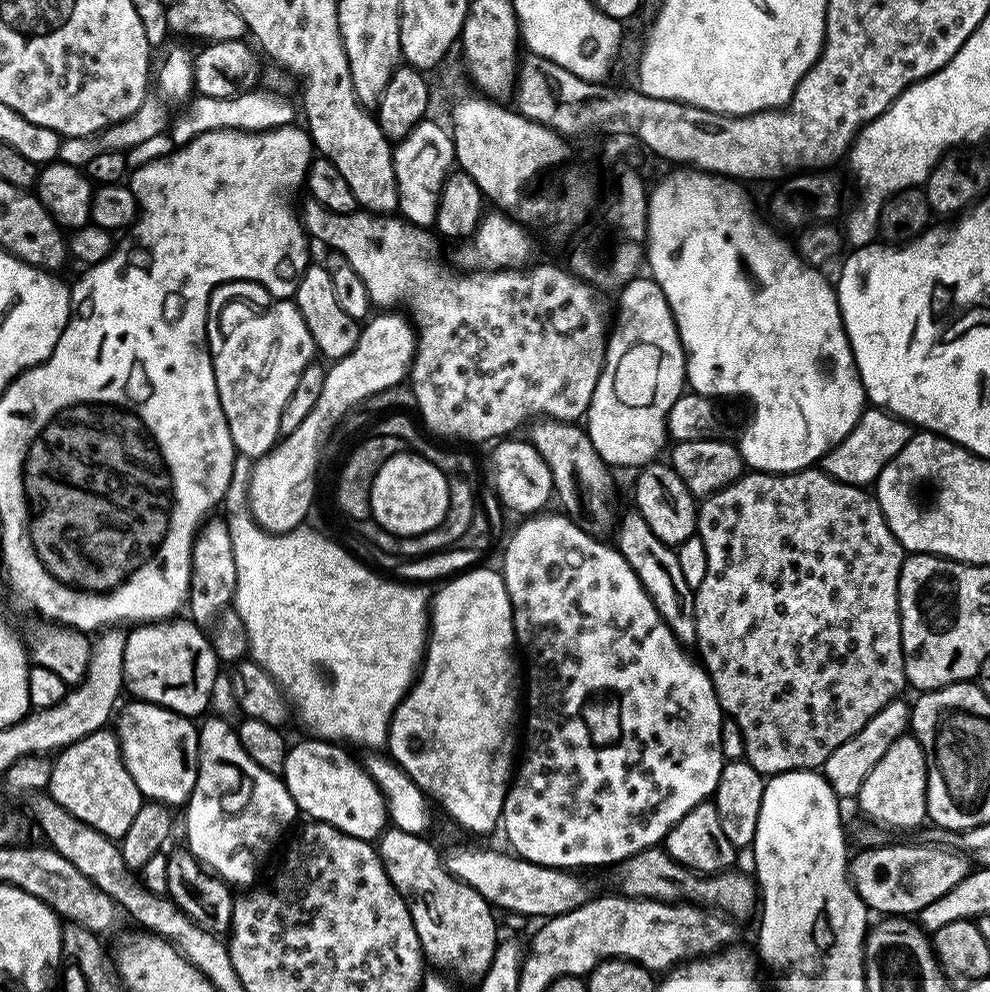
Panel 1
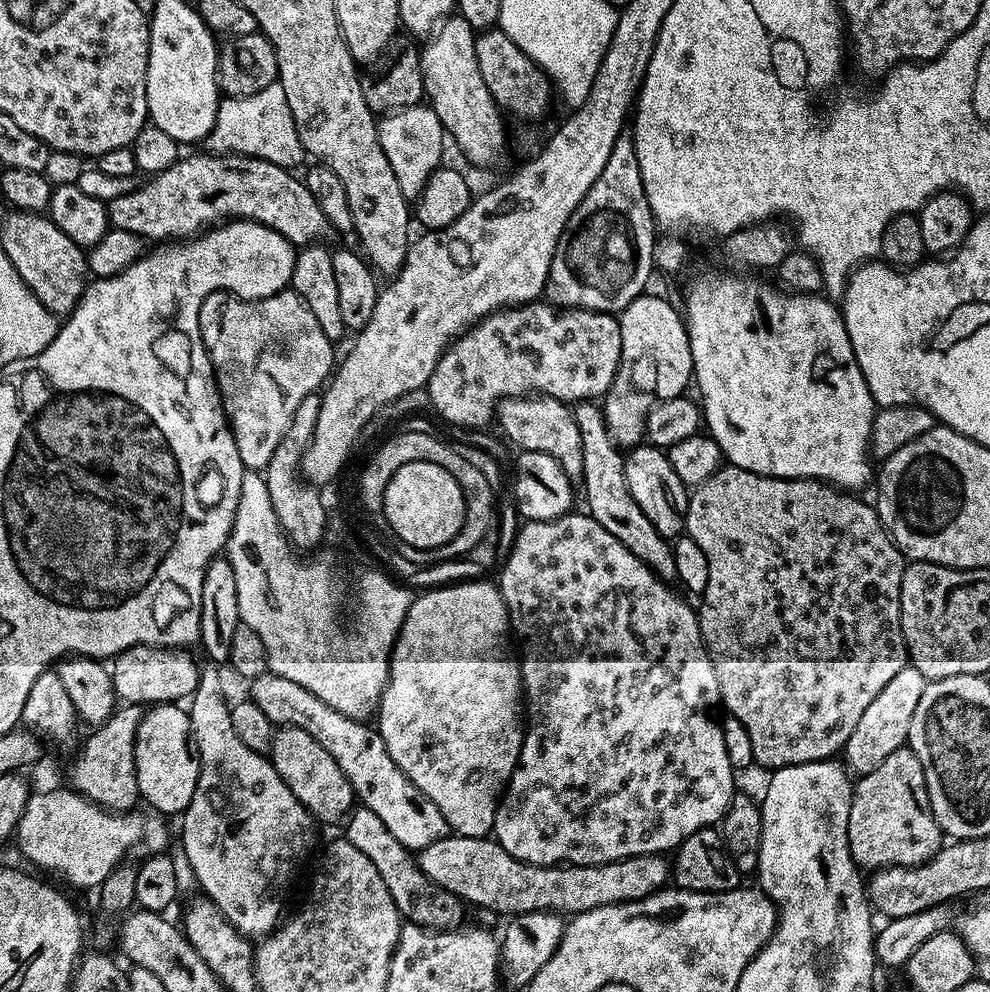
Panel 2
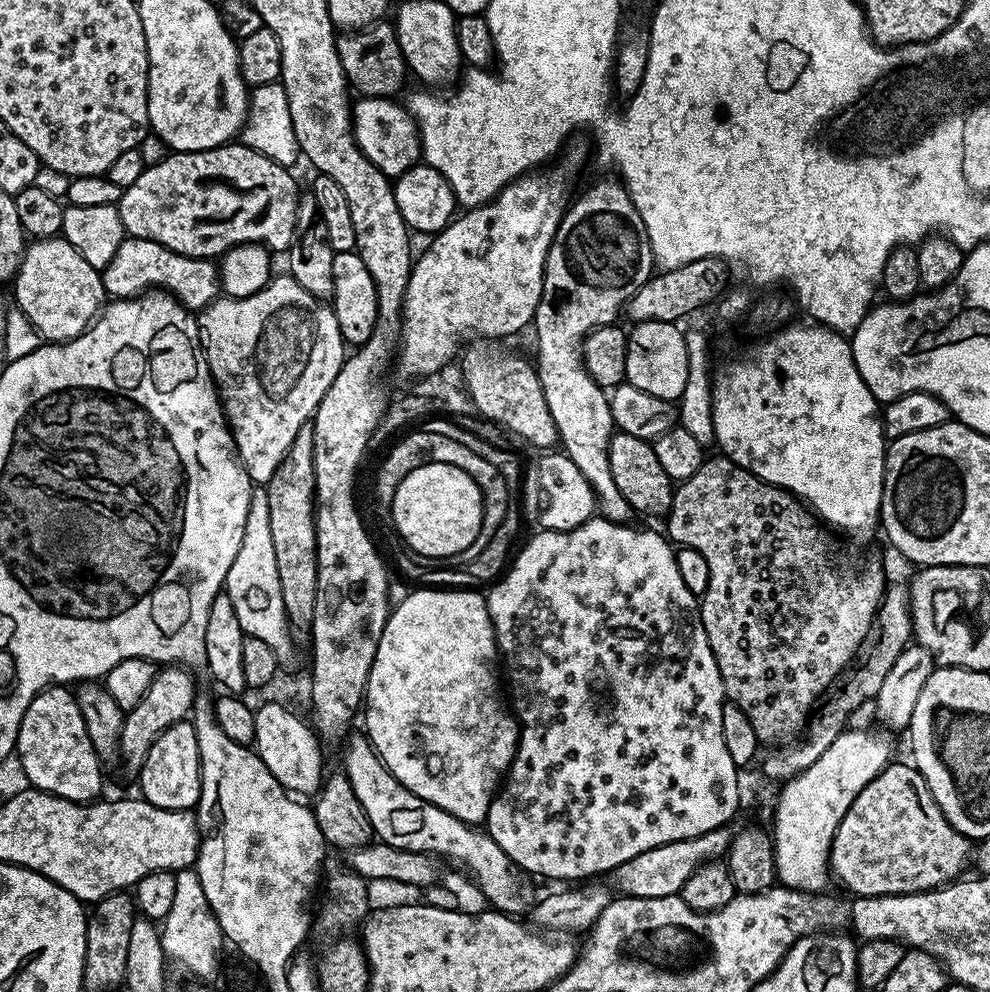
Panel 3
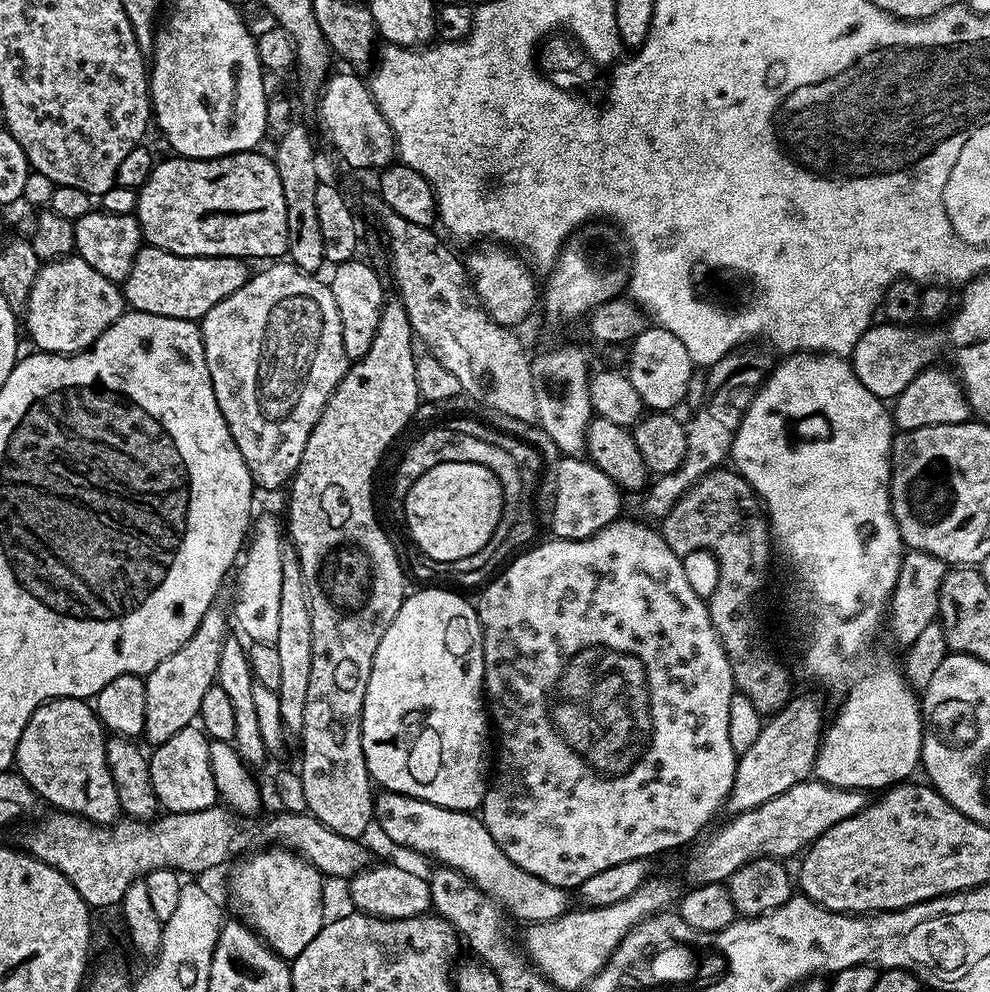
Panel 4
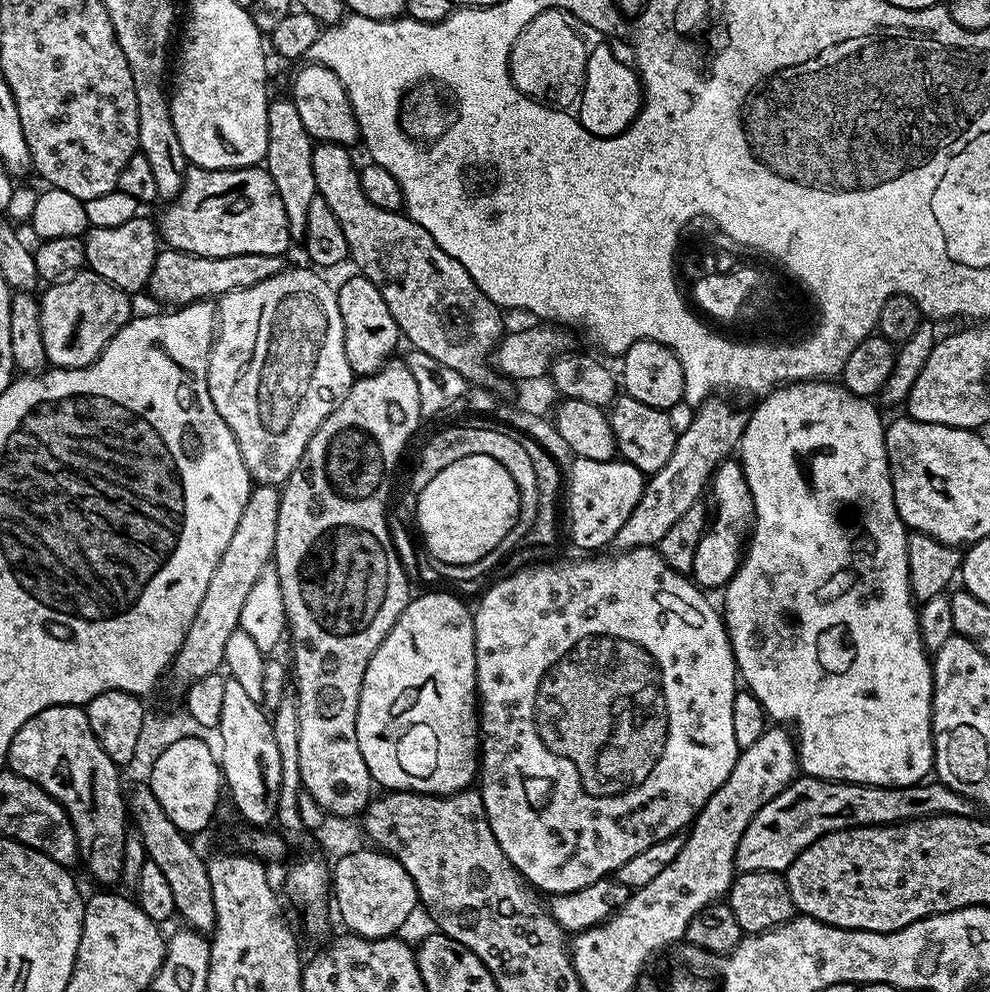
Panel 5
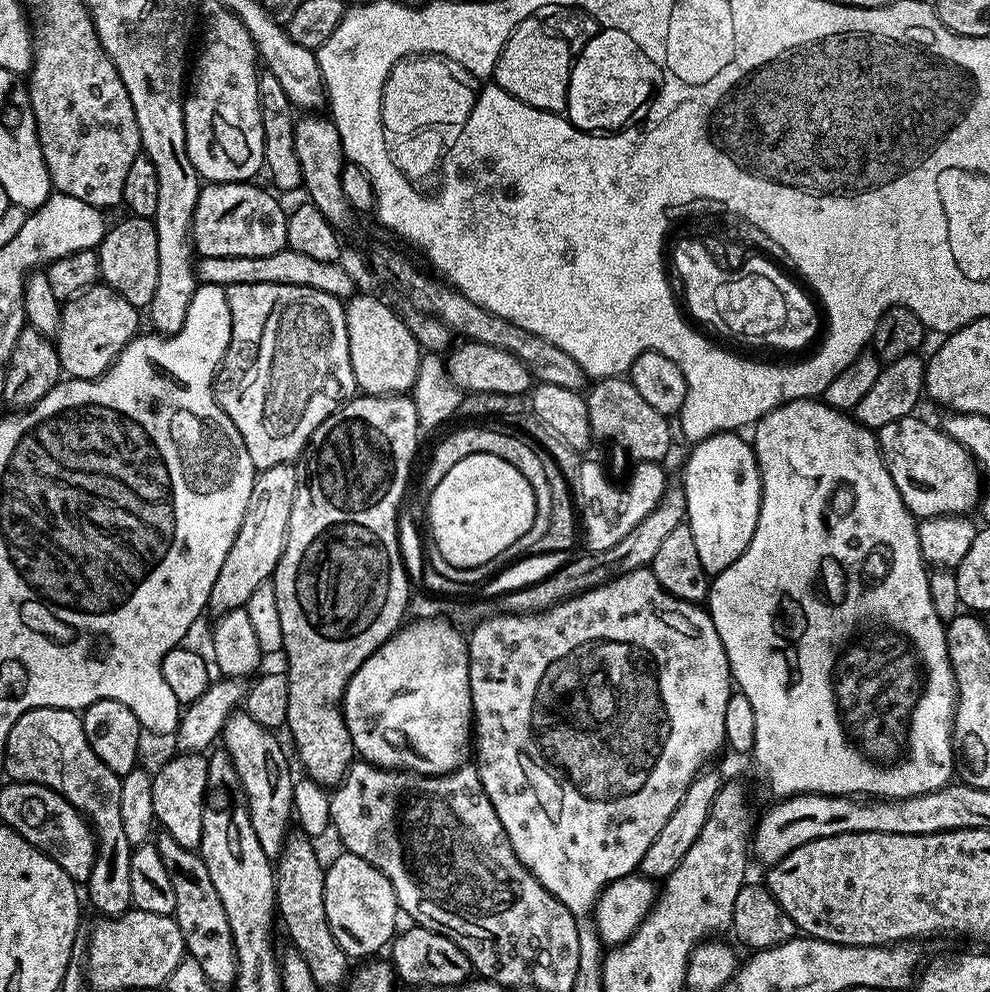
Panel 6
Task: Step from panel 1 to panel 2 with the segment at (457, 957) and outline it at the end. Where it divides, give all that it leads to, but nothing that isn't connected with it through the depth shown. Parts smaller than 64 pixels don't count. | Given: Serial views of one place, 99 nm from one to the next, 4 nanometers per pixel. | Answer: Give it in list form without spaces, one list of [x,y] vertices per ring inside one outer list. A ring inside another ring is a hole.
[[[356,806],[351,809],[347,824],[347,840],[358,846],[358,850],[362,850],[362,854],[366,854],[366,858],[370,858],[374,866],[378,866],[378,874],[382,874],[382,882],[386,882],[386,890],[390,890],[390,898],[394,898],[405,921],[433,930],[451,930],[465,923],[465,901],[430,882],[430,878],[426,878],[426,874],[422,874],[422,870],[416,865],[415,855],[404,848],[402,842],[398,842],[398,838],[390,834],[390,830],[386,830],[386,825],[382,823],[382,818],[378,818],[378,814],[366,807]]]

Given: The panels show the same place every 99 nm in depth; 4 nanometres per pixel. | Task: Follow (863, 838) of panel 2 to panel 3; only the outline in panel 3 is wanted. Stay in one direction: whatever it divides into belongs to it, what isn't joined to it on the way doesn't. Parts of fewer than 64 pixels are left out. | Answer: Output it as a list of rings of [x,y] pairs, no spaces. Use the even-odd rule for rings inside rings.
[[[889,763],[862,789],[858,798],[854,798],[832,839],[832,849],[828,852],[831,875],[835,883],[837,880],[853,897],[908,896],[911,892],[943,888],[963,873],[960,871],[970,864],[974,852],[973,841],[946,822],[946,814],[942,814],[938,802],[934,802],[920,771],[911,763],[896,763]]]

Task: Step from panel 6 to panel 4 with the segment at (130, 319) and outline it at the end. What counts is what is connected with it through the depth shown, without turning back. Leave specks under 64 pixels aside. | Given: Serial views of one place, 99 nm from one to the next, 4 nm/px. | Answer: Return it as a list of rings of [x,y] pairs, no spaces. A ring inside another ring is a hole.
[[[73,254],[63,260],[41,263],[22,320],[28,323],[27,339],[39,351],[71,356],[92,347],[92,343],[115,320],[121,319],[125,311],[121,285],[110,278],[102,278],[102,274],[98,274],[90,262]]]

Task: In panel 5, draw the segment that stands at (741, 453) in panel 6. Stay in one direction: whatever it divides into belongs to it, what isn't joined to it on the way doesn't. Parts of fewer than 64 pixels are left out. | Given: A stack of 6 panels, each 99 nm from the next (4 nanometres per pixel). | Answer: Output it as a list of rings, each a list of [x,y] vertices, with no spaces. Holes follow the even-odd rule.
[[[729,458],[716,467],[716,473],[710,481],[710,496],[716,503],[716,517],[711,517],[706,531],[696,543],[690,561],[690,576],[701,589],[723,589],[732,580],[732,575],[742,563],[742,549],[754,520],[752,495],[744,477],[744,467],[735,459]]]

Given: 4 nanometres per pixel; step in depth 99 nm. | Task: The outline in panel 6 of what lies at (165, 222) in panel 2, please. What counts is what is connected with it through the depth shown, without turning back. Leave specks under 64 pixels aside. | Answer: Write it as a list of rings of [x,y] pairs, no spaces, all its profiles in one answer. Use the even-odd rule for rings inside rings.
[[[256,182],[205,183],[192,219],[192,243],[200,256],[261,256],[286,247],[288,212]]]

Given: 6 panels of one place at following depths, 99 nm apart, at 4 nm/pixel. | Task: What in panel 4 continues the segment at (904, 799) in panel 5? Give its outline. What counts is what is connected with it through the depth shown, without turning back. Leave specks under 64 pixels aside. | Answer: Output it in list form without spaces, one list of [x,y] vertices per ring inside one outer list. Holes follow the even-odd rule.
[[[815,778],[802,780],[762,806],[735,813],[728,818],[732,820],[726,821],[705,844],[697,843],[688,856],[688,876],[698,886],[718,884],[728,881],[734,870],[746,866],[746,862],[751,860],[763,856],[785,858],[795,852],[803,853],[813,840],[830,830],[830,826],[854,818],[854,814],[869,803],[869,793],[863,788],[835,788]]]

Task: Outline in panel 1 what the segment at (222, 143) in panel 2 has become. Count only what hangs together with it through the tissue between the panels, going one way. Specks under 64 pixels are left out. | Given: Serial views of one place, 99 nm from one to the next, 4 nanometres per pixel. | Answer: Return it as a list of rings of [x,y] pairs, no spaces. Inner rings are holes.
[[[253,90],[237,93],[228,99],[206,98],[197,95],[177,119],[173,119],[168,130],[173,145],[183,147],[196,136],[210,131],[242,131],[242,132],[269,132],[271,128],[286,128],[297,119],[298,112],[292,109],[292,104],[284,96],[271,96],[268,92]]]

